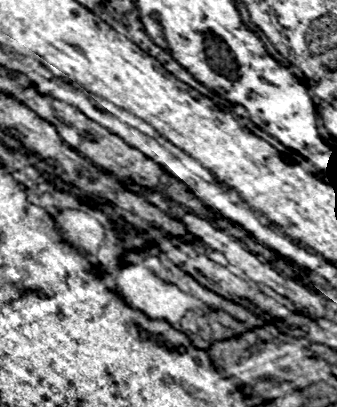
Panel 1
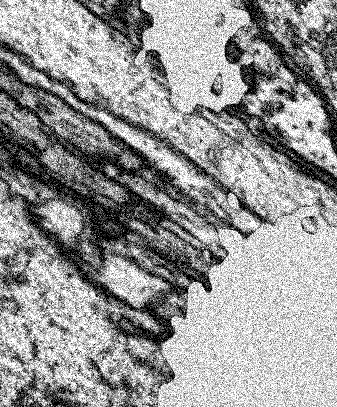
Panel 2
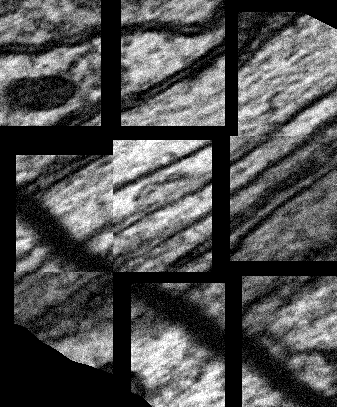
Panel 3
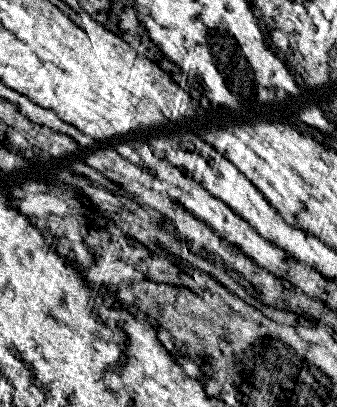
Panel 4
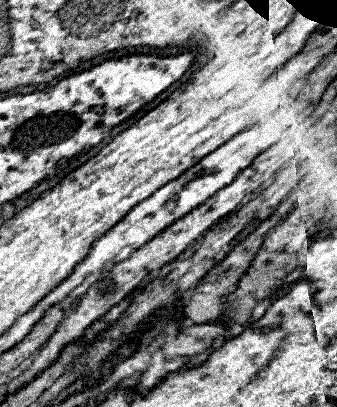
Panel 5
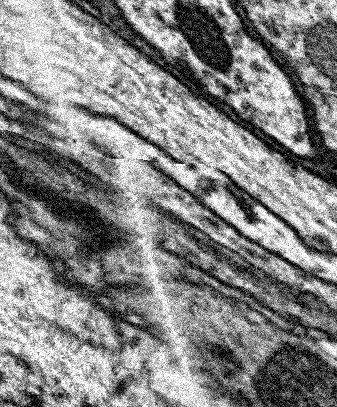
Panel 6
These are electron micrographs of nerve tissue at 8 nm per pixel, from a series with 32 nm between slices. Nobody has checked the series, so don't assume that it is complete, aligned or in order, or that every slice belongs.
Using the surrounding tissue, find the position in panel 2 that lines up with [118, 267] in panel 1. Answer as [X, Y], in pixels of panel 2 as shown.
[102, 255]

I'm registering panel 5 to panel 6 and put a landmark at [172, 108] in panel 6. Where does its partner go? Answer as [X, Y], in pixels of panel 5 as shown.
[102, 182]

